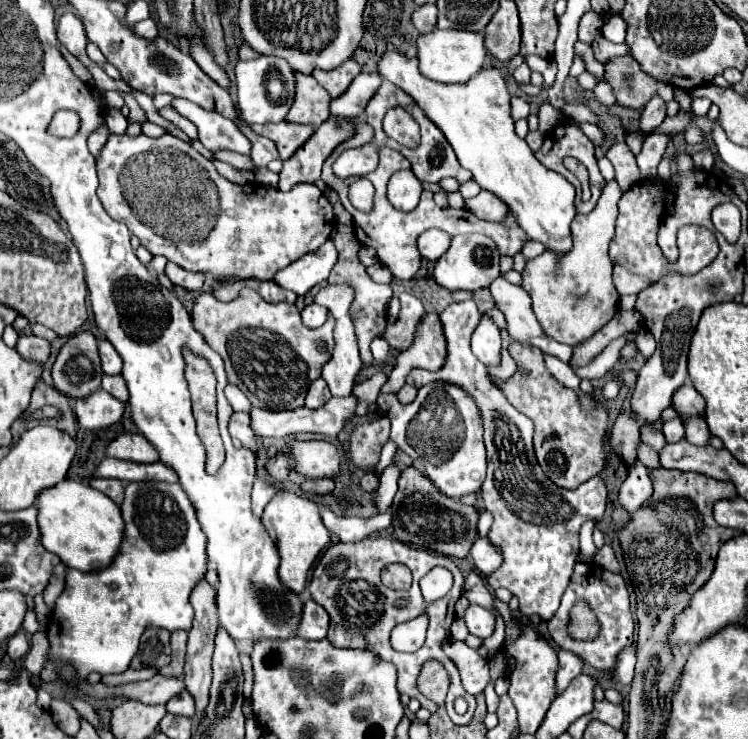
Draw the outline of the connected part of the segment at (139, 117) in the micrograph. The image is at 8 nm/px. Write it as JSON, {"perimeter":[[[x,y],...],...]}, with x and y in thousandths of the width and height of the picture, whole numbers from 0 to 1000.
{"perimeter":[[[162,126],[162,129],[174,147],[171,157],[172,164],[186,165],[189,169],[191,169],[191,166],[197,166],[197,156],[194,156],[193,149],[187,145],[179,131],[168,126]]]}

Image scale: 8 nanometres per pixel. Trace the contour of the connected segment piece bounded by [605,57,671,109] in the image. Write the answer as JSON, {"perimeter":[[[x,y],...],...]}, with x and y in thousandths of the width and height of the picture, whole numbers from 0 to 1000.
{"perimeter":[[[822,77],[809,88],[811,110],[820,118],[828,142],[857,147],[870,131],[881,129],[894,137],[897,115],[881,115],[881,110],[870,110],[844,77]]]}

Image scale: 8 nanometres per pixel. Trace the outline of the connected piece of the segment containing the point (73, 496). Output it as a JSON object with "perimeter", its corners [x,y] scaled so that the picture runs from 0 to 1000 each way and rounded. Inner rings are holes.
{"perimeter":[[[87,648],[68,662],[52,664],[47,686],[57,740],[74,748],[90,767],[130,773],[151,759],[164,727],[164,702],[162,689],[143,670],[116,654]]]}

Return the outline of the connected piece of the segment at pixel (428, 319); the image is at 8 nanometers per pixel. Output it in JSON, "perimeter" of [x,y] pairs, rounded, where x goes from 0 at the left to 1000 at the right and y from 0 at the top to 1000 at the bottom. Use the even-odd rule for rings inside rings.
{"perimeter":[[[584,424],[566,426],[560,451],[555,451],[555,467],[533,478],[531,494],[520,507],[509,532],[531,532],[541,521],[541,510],[549,499],[566,497],[571,502],[587,502],[598,486],[598,461],[592,453],[592,440]]]}

